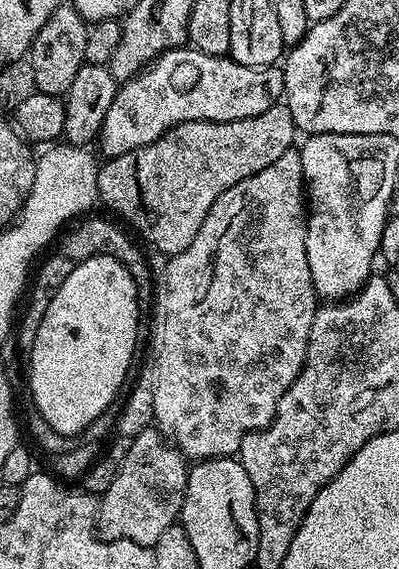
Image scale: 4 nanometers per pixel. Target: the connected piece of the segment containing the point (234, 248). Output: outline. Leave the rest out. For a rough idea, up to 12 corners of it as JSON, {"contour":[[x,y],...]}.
{"contour":[[301,154],[235,183],[155,289],[161,436],[240,454],[305,365]]}

